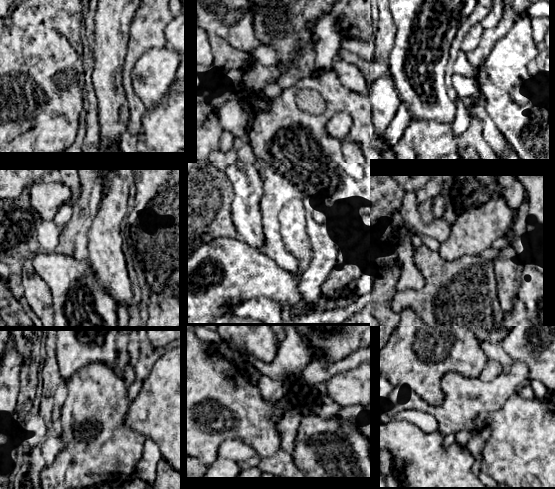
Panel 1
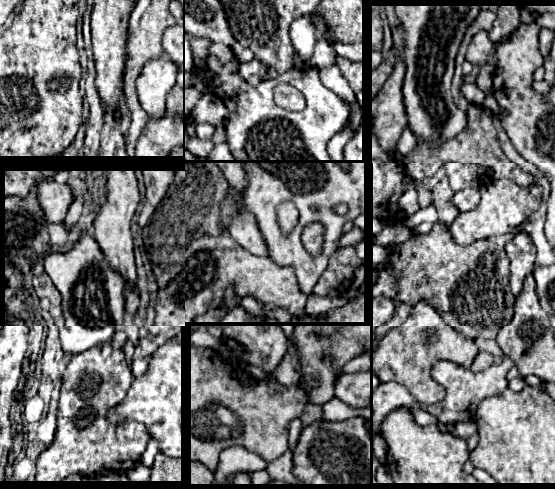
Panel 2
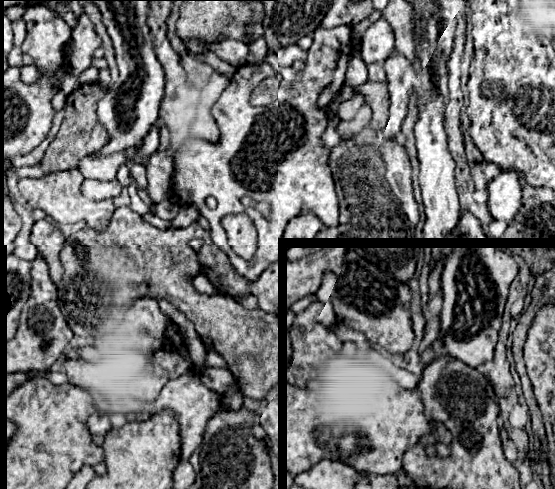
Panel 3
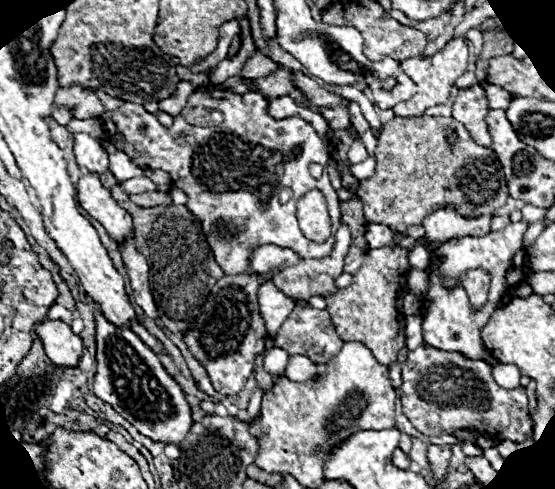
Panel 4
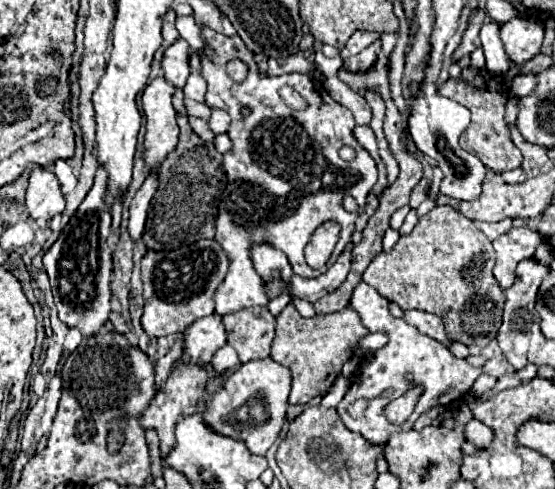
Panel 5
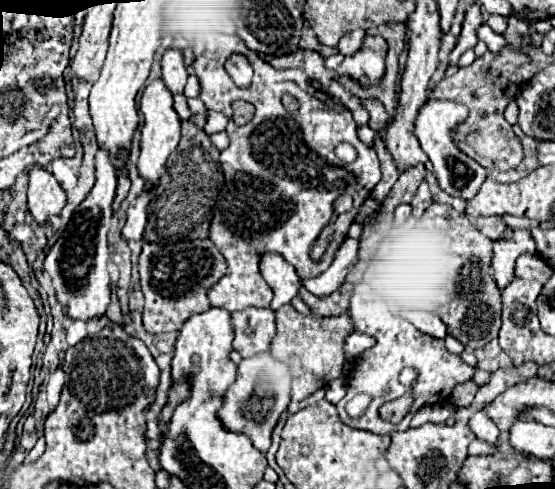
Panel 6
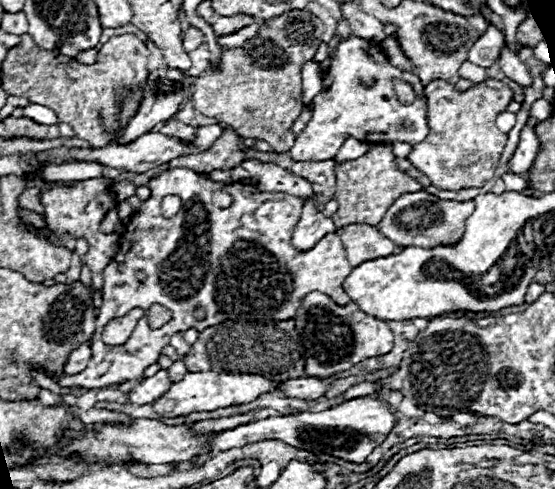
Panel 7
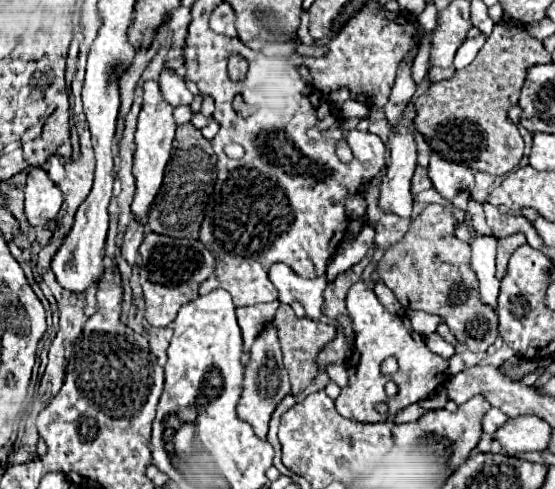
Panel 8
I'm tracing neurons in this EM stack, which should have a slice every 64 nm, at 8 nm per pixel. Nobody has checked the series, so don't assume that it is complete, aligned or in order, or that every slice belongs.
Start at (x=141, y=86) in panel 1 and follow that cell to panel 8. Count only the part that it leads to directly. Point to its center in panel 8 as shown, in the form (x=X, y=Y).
(x=156, y=128)

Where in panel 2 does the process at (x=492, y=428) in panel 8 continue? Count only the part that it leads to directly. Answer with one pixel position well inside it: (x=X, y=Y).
(x=464, y=430)

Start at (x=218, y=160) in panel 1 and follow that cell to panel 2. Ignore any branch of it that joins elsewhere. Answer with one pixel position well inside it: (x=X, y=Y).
(x=197, y=148)

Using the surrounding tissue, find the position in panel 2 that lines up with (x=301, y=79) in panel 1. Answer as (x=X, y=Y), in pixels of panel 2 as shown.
(x=281, y=76)

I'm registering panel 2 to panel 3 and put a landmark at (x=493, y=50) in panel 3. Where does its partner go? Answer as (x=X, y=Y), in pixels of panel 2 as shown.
(x=55, y=41)

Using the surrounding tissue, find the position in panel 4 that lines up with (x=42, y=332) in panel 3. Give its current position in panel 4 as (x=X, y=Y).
(x=533, y=178)

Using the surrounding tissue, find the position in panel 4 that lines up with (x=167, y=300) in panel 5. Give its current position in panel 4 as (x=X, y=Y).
(x=221, y=355)

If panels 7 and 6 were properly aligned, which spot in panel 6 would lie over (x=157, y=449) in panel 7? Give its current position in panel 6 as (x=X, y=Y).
(x=115, y=72)

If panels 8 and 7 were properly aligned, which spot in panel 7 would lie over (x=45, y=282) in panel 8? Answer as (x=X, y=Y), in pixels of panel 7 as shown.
(x=378, y=457)

